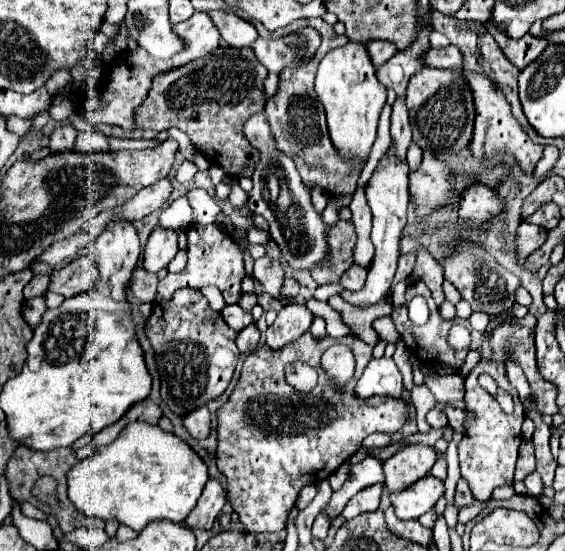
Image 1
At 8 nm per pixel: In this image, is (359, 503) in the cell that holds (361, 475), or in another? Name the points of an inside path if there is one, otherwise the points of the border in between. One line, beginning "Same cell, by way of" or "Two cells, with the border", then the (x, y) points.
Two cells, with the border (341, 514), (344, 506), (354, 494), (360, 493), (360, 490), (368, 486), (384, 483)

